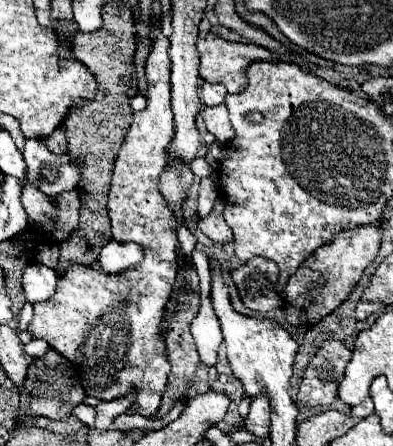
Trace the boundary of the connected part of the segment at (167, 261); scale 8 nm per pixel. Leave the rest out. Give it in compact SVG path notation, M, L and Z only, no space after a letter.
M159 21L153 27L151 53L145 63L145 79L147 79L147 109L133 115L133 125L129 127L125 145L119 151L117 163L113 167L113 181L109 189L109 219L111 233L117 241L135 241L143 247L145 257L139 265L129 267L121 273L107 274L91 266L71 265L57 281L57 291L51 299L43 303L35 303L35 315L27 327L33 337L45 339L57 353L61 353L67 361L77 365L77 375L81 379L81 387L87 395L111 401L125 397L135 391L135 411L137 415L151 417L157 413L161 403L161 393L165 389L165 381L169 375L169 361L165 349L165 333L163 333L163 315L167 309L167 301L173 295L173 287L177 281L177 219L169 209L165 197L159 193L159 175L167 169L169 161L169 145L173 141L173 111L169 109L169 77L171 77L171 59L169 59L169 39L161 33Z

